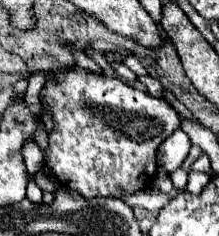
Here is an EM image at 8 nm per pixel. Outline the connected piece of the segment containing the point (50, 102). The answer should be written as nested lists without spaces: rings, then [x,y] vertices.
[[[84,69],[54,71],[58,81],[44,87],[44,103],[50,107],[54,117],[54,131],[48,135],[48,155],[44,163],[52,167],[54,175],[70,189],[78,191],[82,197],[118,197],[134,195],[144,191],[158,173],[158,147],[180,129],[180,115],[158,97],[152,97],[146,91],[134,89],[120,79],[110,79],[106,75],[88,73]]]

